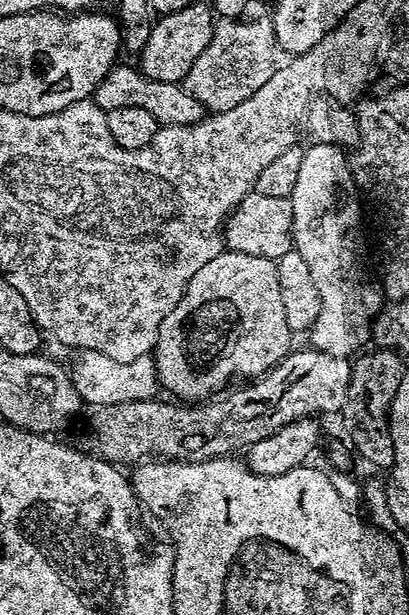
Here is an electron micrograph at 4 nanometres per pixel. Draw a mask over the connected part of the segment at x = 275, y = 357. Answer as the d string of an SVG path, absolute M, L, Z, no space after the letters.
M225 249L190 277L184 286L182 301L166 313L154 346L157 381L163 390L173 395L169 395L173 400L196 405L211 400L215 391L223 392L223 387L239 375L259 377L271 370L289 353L292 339L294 333L290 325L286 325L286 308L282 306L282 293L278 290L276 260Z

